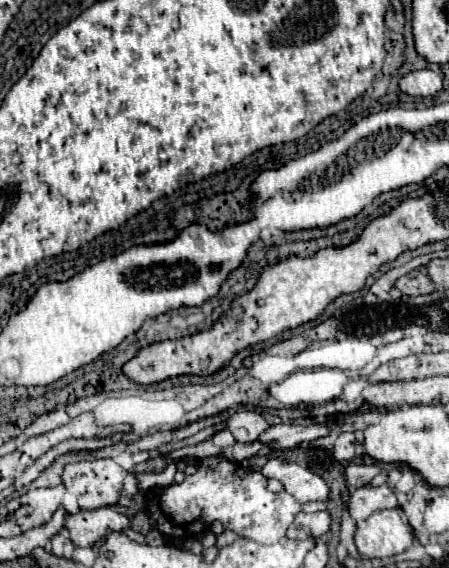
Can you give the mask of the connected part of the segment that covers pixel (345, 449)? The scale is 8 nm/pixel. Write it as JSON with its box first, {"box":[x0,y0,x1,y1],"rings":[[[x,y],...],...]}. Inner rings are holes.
{"box":[332,432,356,462],"rings":[[[342,432],[334,444],[332,454],[338,462],[350,462],[356,456],[355,445],[355,435],[352,432]]]}

